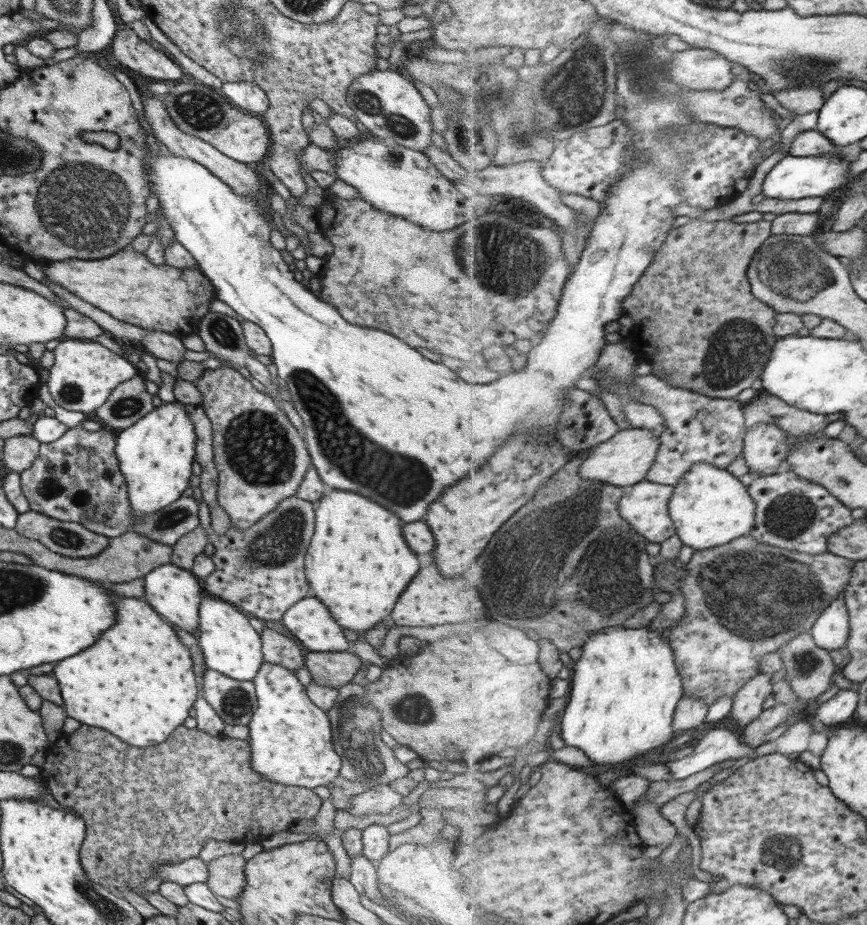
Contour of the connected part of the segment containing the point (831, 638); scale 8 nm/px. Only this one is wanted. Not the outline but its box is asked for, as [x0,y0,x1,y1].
[811,592,851,651]

